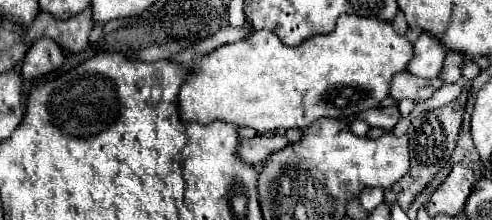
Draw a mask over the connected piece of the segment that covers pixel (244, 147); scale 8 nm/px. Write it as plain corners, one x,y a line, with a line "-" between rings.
260,134
250,140
242,140
238,146
238,154
248,164
262,164
270,154
286,148
288,144
290,142
288,138
284,138
284,134

